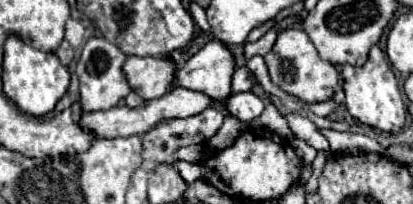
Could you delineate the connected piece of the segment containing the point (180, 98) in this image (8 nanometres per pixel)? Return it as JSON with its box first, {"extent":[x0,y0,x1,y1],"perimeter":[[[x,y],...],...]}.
{"extent":[81,87,211,139],"perimeter":[[[175,87],[169,93],[165,93],[159,99],[151,99],[145,101],[143,105],[131,109],[131,107],[113,107],[109,111],[97,111],[97,113],[85,113],[81,117],[81,125],[89,131],[93,131],[99,139],[107,139],[107,137],[129,137],[129,135],[141,135],[147,133],[147,129],[151,129],[153,125],[157,125],[161,119],[171,119],[171,117],[191,117],[195,113],[201,113],[203,109],[207,109],[211,105],[211,97],[207,97],[205,93],[197,93],[197,91],[189,91],[185,87]]]}

